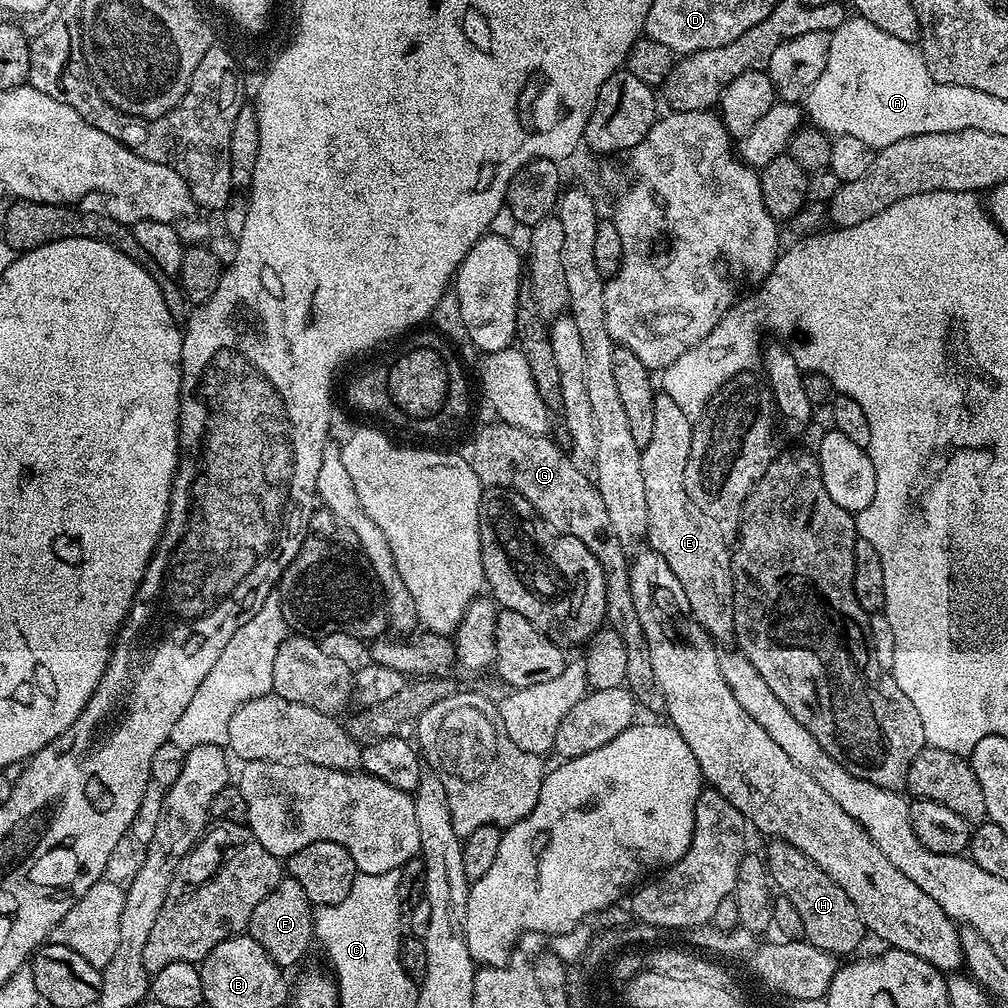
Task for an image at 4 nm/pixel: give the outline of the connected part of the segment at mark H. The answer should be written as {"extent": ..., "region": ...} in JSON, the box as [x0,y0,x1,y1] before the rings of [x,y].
{"extent":[766,838,866,957],"region":[[[779,838],[773,839],[769,844],[772,845],[769,846],[768,852],[766,851],[768,874],[772,877],[775,891],[790,898],[790,902],[794,902],[794,907],[798,909],[798,915],[802,917],[804,939],[831,956],[851,957],[851,952],[863,942],[864,936],[866,937],[866,929],[846,890],[842,890],[842,886],[838,886],[838,882],[834,882],[834,878],[830,878],[826,870],[806,858],[806,854],[802,854],[802,850],[792,844],[787,844]]]}

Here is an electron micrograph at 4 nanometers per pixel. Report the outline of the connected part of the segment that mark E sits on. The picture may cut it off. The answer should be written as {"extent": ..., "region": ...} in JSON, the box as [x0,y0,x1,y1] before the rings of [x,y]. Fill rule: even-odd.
{"extent":[642,394,734,641],"region":[[[660,394],[654,402],[654,434],[650,442],[642,449],[642,482],[646,486],[646,510],[648,511],[648,534],[646,537],[651,551],[666,558],[666,566],[674,570],[674,578],[682,582],[682,590],[686,590],[686,598],[690,602],[691,619],[704,627],[704,631],[713,638],[731,641],[734,630],[734,610],[732,609],[732,552],[723,536],[716,530],[716,525],[703,516],[690,502],[686,494],[686,458],[690,458],[690,438],[693,421],[682,414],[670,397]]]}

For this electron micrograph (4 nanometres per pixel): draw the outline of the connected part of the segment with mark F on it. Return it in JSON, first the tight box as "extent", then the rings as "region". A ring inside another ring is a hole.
{"extent":[246,879,314,970],"region":[[[281,879],[279,886],[254,906],[246,932],[262,950],[266,950],[266,954],[270,954],[277,966],[291,970],[314,944],[314,905],[306,898],[306,890],[302,890],[296,880]]]}

